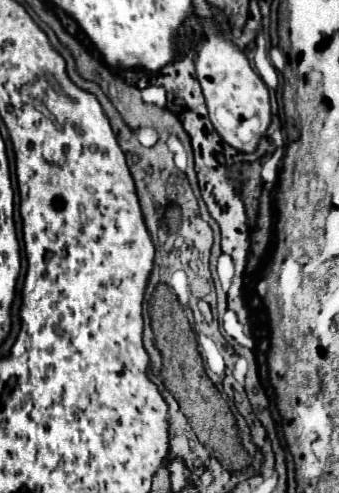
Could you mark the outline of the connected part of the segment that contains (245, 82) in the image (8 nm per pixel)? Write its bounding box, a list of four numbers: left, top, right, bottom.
[195,19,271,153]

